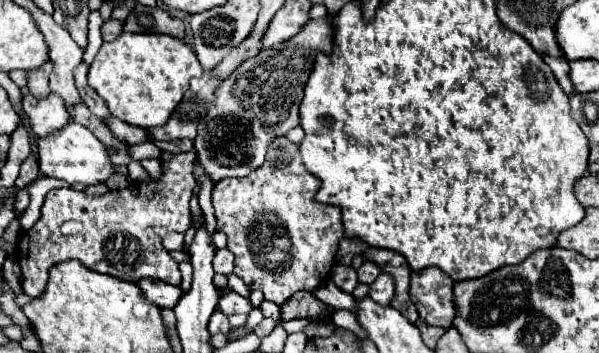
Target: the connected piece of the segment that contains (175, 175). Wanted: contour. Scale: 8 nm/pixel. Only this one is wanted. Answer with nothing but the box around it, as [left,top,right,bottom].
[16,151,196,297]

